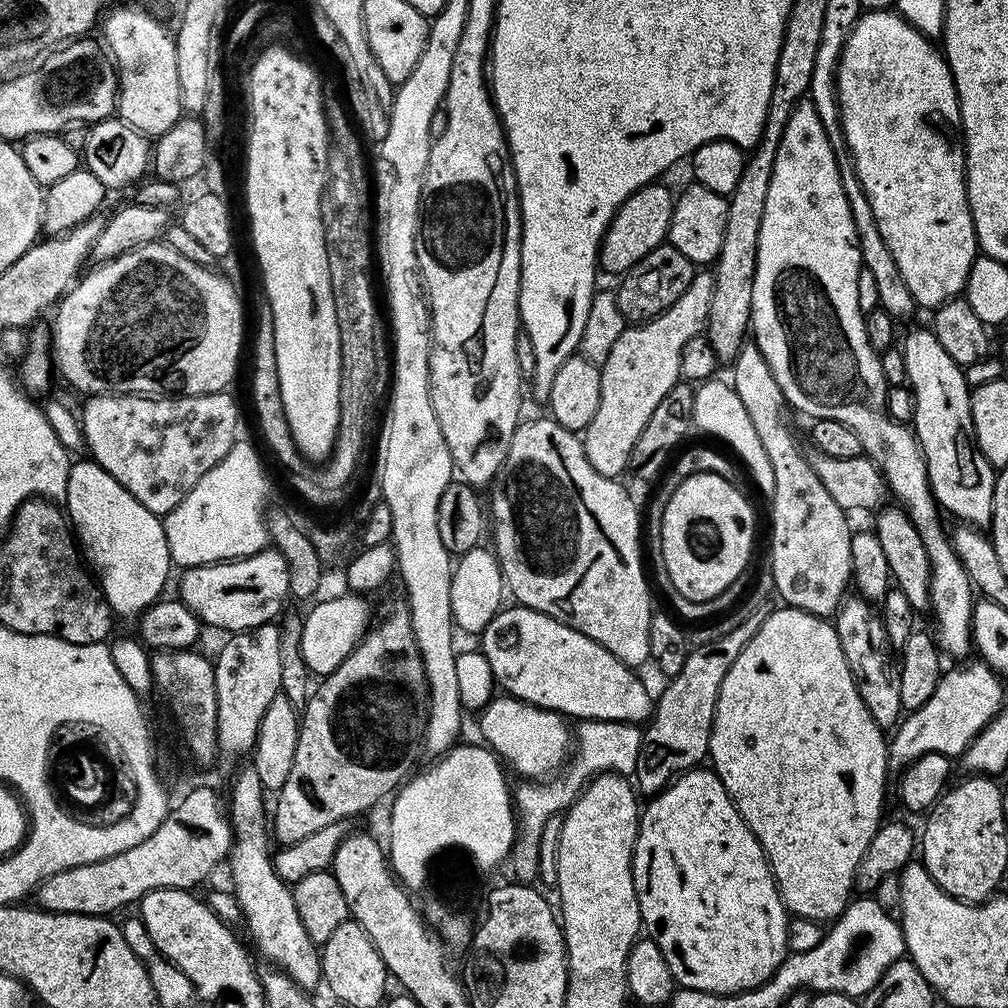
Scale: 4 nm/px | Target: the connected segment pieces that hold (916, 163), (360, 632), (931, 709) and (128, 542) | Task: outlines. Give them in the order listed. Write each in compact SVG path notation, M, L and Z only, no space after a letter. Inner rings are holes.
M868 10L856 19L854 30L846 38L846 46L842 50L840 69L836 71L836 93L840 103L840 121L846 138L846 146L852 155L858 178L862 182L864 197L870 202L870 210L874 210L874 222L878 222L878 234L882 234L882 242L890 246L890 254L894 254L894 262L898 262L898 270L902 274L902 282L910 290L913 301L929 310L941 308L947 300L957 299L966 286L966 278L970 274L970 266L978 255L976 227L972 211L968 205L968 177L964 166L964 142L958 131L960 123L960 99L956 93L956 83L952 71L948 69L948 61L943 51L936 48L931 39L913 28L899 12L895 10Z
M345 593L318 604L313 603L310 612L303 617L300 652L313 675L325 676L332 673L356 648L371 625L370 606L365 601L367 599L357 593Z
M975 662L969 668L952 668L943 673L930 698L917 712L907 713L901 719L898 727L891 733L888 744L888 767L889 769L907 769L909 764L913 764L918 758L929 756L932 752L937 752L949 758L963 757L968 749L968 743L972 741L985 726L996 716L998 703L996 704L996 680L997 673L993 672L987 664Z
M83 458L71 465L68 469L68 485L63 503L66 507L66 516L74 529L75 539L82 553L83 559L90 565L100 589L103 590L108 605L112 607L117 617L139 617L145 608L150 607L161 599L164 583L168 580L168 571L174 565L174 557L170 547L170 532L165 521L155 516L130 490L126 490L102 466L91 459Z

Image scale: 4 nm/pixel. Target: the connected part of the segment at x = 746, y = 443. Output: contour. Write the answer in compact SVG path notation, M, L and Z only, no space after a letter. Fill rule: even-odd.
M713 378L707 381L703 381L696 389L693 402L693 423L698 429L702 428L704 431L720 438L726 442L736 453L734 453L740 460L748 466L757 486L765 493L766 496L770 496L774 490L774 469L773 464L770 462L769 455L766 454L766 450L762 447L761 439L758 438L758 432L754 429L754 424L750 421L750 416L746 413L746 408L742 404L741 398L738 396L736 389L733 388L729 381L720 380L721 378Z

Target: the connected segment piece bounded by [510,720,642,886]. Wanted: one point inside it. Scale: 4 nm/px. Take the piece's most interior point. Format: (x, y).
(601, 746)

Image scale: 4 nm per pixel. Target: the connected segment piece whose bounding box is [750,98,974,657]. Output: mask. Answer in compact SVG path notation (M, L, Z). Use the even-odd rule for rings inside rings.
M804 98L786 122L782 132L781 144L774 158L773 174L766 194L765 209L761 218L761 230L757 234L757 264L753 282L753 302L750 332L754 343L762 350L785 401L793 409L805 412L812 420L830 418L842 422L858 438L864 447L864 455L876 463L876 468L884 476L889 493L897 496L899 507L907 512L913 526L926 546L930 558L930 613L936 619L934 639L936 647L945 657L964 656L973 651L972 606L974 585L972 578L962 566L954 550L949 533L944 532L940 521L941 509L932 495L932 483L928 480L928 467L924 461L924 451L916 440L916 433L907 423L899 424L888 416L888 395L890 389L882 374L882 366L877 352L866 338L866 316L858 306L858 274L862 267L860 258L860 238L856 234L854 218L846 194L842 190L840 167L834 158L830 138L822 130L818 110L812 101Z

